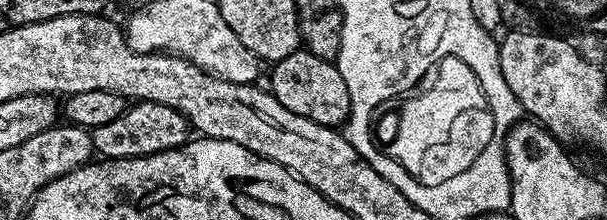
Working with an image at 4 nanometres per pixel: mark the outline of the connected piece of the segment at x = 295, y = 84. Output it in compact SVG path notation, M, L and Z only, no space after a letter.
M301 48L275 63L271 70L270 93L278 100L278 104L282 104L282 108L290 108L290 112L298 116L306 116L318 124L333 128L343 127L348 121L352 111L350 92L346 92L346 80L342 80L342 72L338 72L335 62L327 62Z

